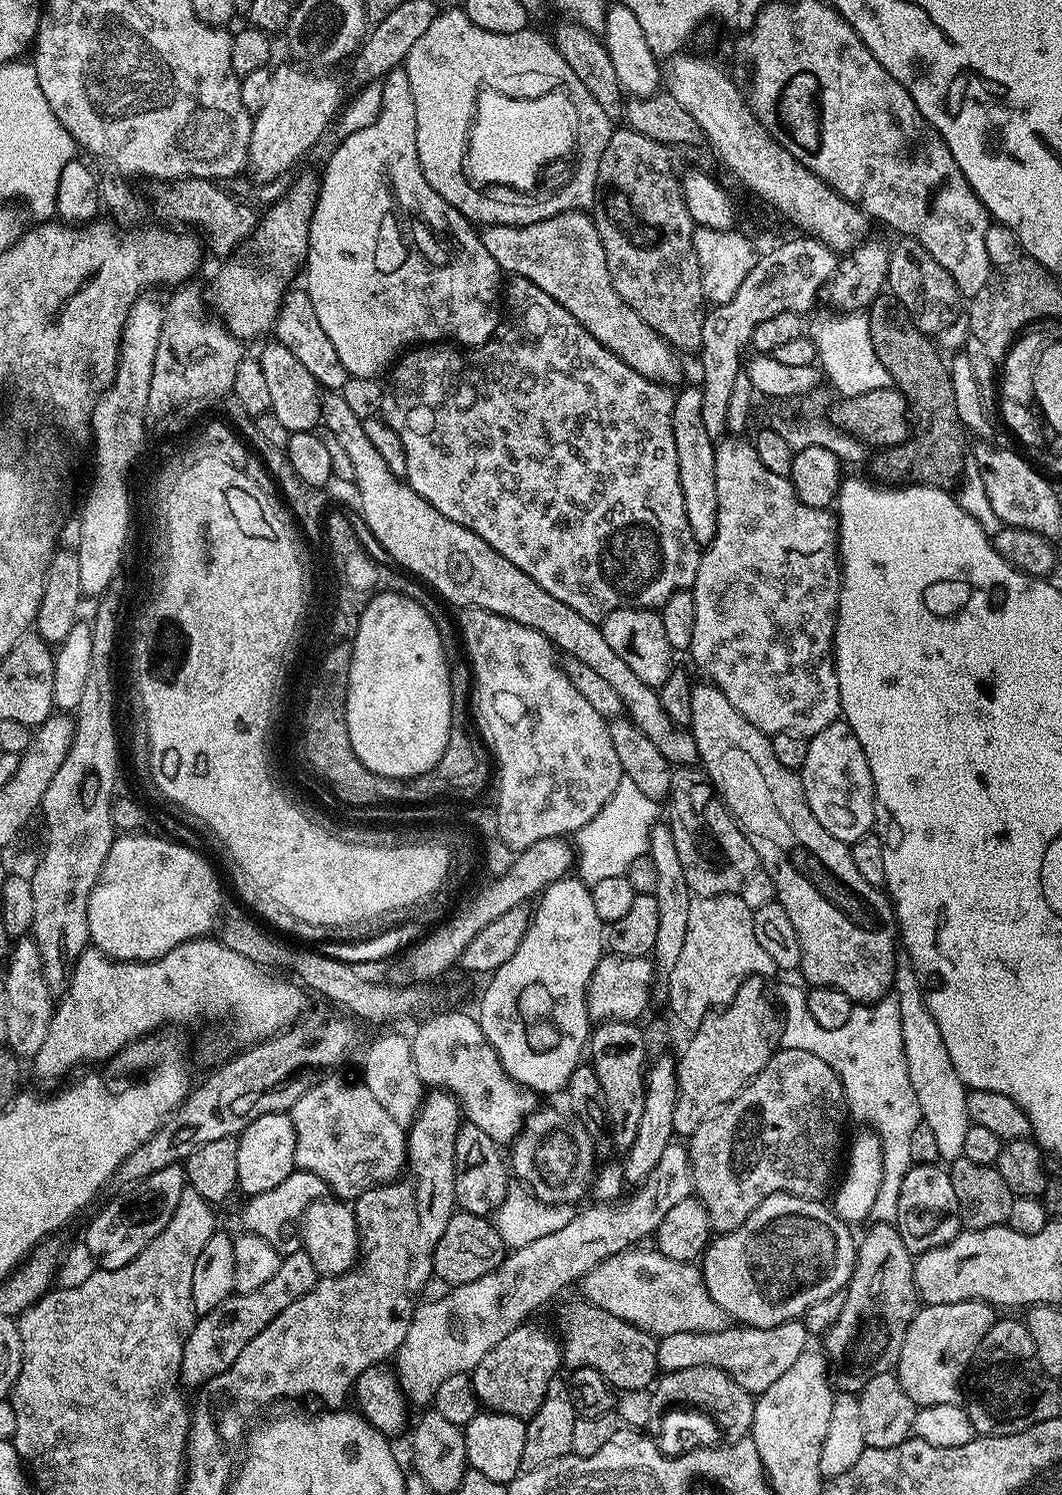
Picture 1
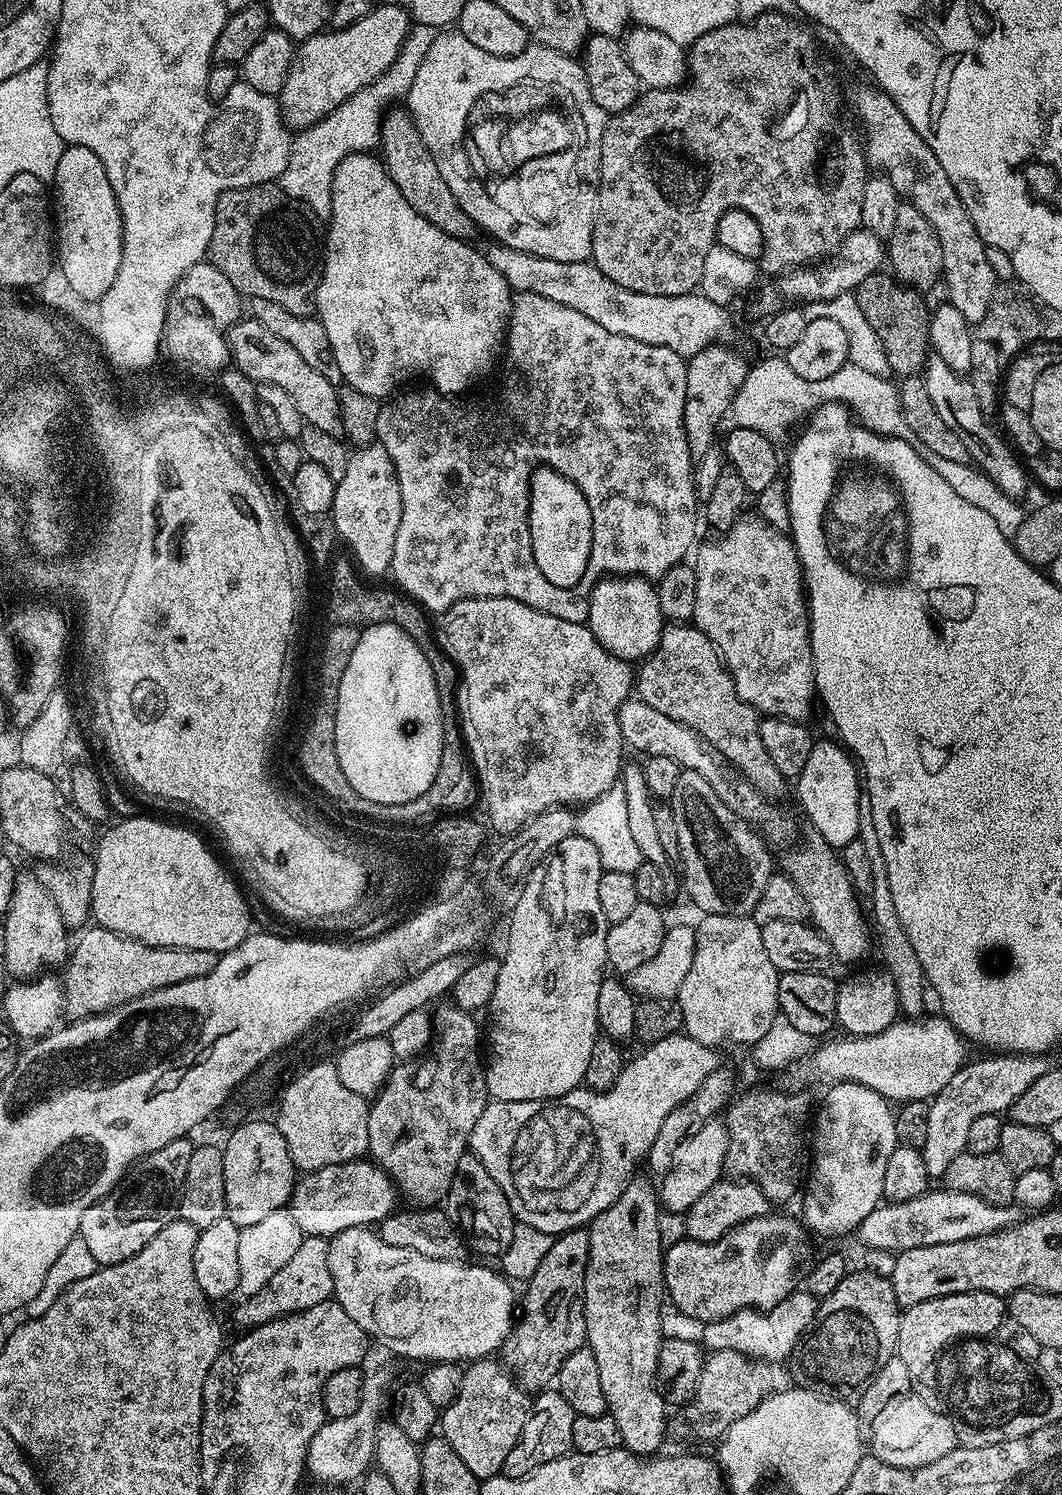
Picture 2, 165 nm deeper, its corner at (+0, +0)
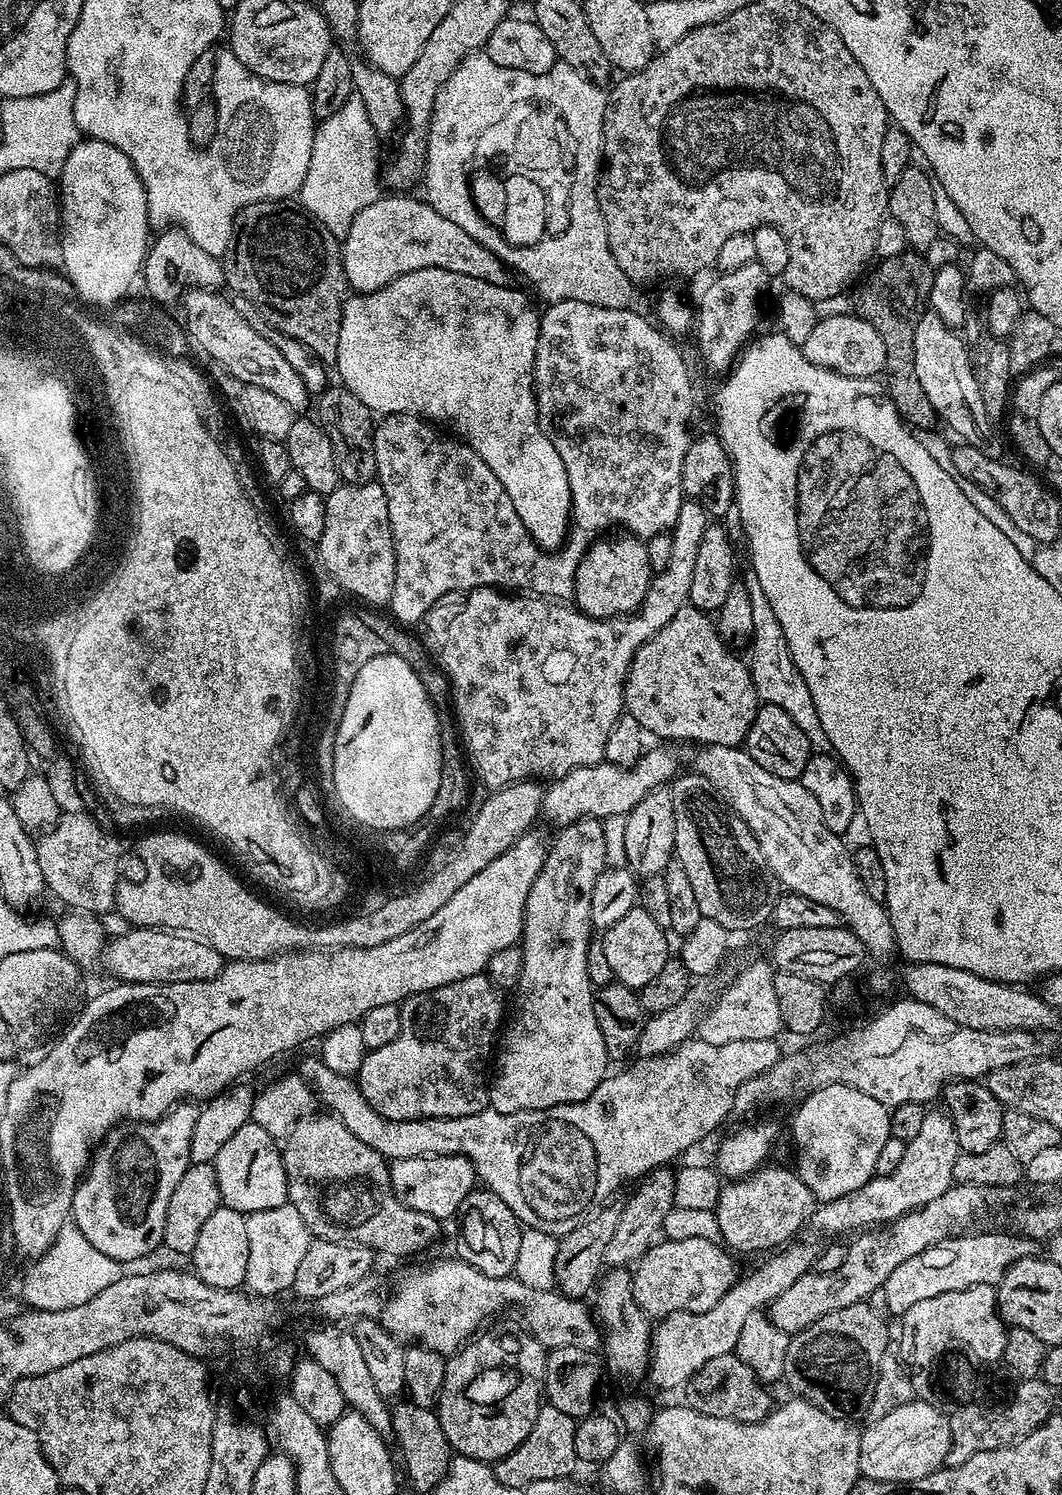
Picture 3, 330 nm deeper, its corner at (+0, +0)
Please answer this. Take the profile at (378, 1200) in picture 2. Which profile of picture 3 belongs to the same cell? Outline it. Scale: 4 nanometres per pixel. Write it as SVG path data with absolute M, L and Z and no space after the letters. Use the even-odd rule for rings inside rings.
M415 1156L391 1161L390 1183L401 1204L444 1222L447 1216L455 1217L463 1209L465 1198L477 1187L478 1177L475 1166L465 1156Z

